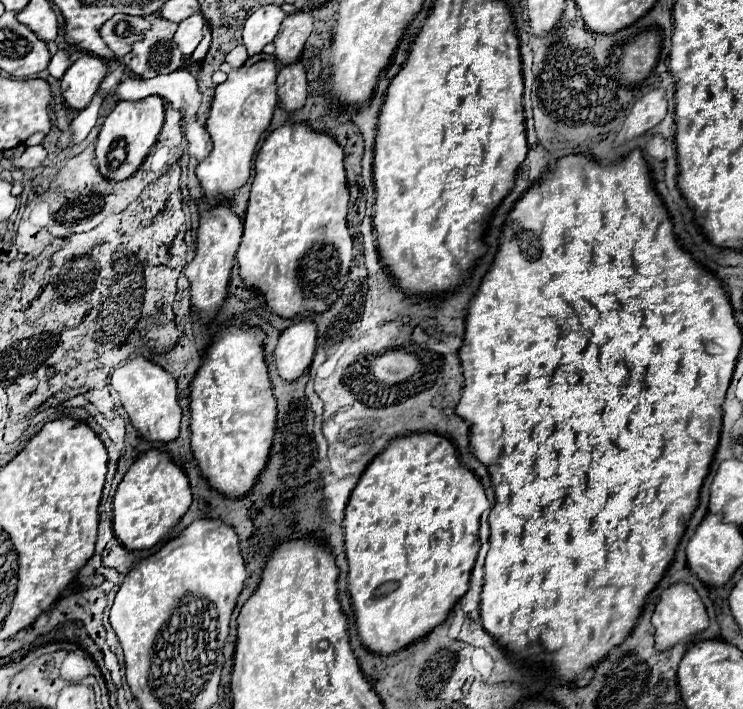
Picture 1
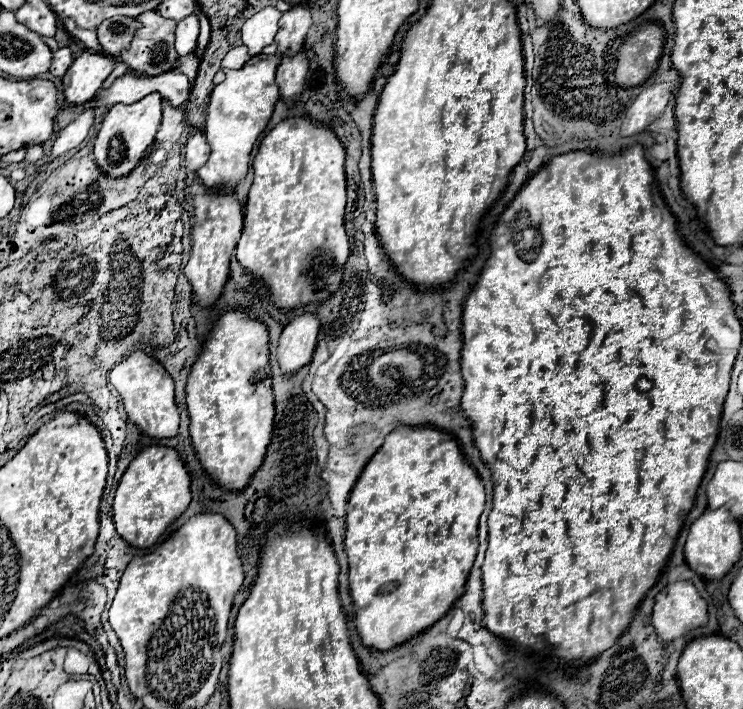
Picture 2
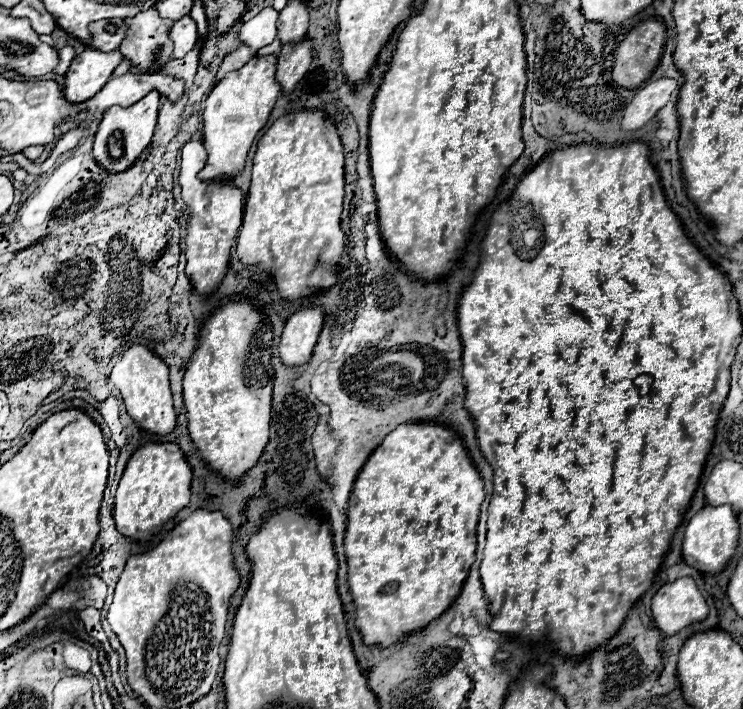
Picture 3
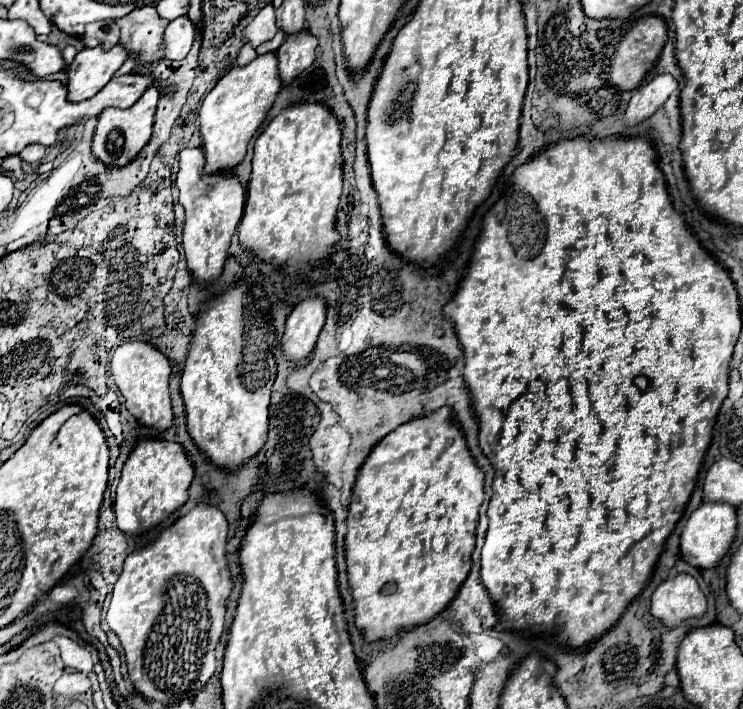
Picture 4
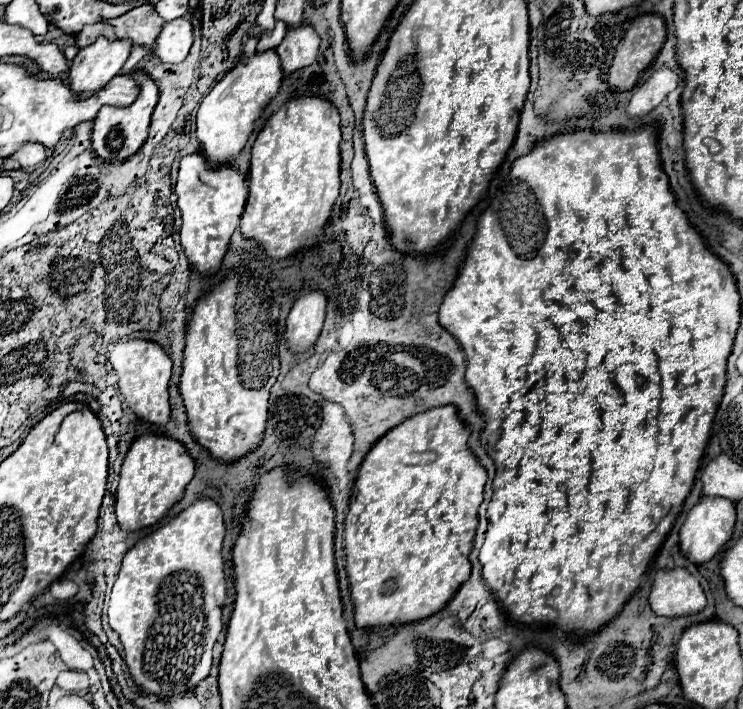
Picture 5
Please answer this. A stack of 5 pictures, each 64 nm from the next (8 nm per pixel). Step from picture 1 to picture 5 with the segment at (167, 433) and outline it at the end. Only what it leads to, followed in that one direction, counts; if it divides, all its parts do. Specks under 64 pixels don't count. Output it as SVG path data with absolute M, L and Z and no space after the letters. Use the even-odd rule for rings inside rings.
M120 340L110 344L108 360L118 374L120 392L130 406L130 410L146 422L152 424L166 424L170 418L170 404L168 404L168 382L172 372L172 360L166 350L148 340Z

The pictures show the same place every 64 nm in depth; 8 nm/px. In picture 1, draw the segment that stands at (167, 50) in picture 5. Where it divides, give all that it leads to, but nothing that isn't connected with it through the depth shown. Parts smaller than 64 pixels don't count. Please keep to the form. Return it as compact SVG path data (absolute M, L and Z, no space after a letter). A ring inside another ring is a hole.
M194 14L194 16L190 16L190 18L186 18L178 24L174 40L176 40L176 44L178 44L178 48L182 50L184 56L190 56L196 50L196 46L200 44L202 26L204 26L202 14Z

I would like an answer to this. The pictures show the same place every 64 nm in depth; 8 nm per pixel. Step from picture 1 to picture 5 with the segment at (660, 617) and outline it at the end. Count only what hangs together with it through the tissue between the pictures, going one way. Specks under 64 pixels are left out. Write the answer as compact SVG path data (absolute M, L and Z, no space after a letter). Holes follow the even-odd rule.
M686 568L658 570L648 596L656 616L688 616L704 610L706 596L700 582Z

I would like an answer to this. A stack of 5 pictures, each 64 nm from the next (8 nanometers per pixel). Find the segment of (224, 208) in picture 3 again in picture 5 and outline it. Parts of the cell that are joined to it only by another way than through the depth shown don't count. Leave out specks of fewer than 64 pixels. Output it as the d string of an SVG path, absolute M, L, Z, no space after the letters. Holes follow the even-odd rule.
M200 154L182 156L180 176L176 184L178 208L182 210L180 242L190 260L190 266L200 274L214 274L228 250L230 236L238 228L240 214L244 212L244 202L248 198L248 180L240 170L230 165L207 169Z

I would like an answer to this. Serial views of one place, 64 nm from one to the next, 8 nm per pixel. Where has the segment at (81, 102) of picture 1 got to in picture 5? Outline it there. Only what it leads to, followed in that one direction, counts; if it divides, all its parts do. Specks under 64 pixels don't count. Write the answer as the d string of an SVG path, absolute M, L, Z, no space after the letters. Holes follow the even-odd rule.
M98 36L98 40L78 52L70 66L70 88L88 98L92 92L100 90L110 78L118 76L120 68L128 60L132 50L130 40L108 40Z

